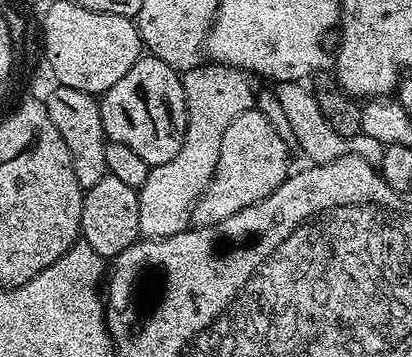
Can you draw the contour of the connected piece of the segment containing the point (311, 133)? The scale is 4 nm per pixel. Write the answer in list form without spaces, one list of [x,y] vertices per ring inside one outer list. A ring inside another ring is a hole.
[[[279,82],[274,85],[277,104],[285,116],[285,120],[302,152],[312,165],[324,166],[345,155],[357,155],[376,168],[382,167],[386,147],[383,142],[373,136],[358,134],[355,137],[340,136],[329,125],[329,120],[321,113],[317,100],[311,90],[300,82]]]

